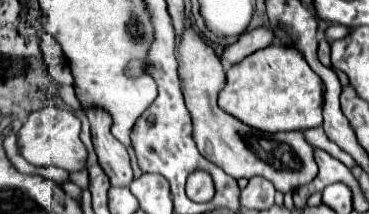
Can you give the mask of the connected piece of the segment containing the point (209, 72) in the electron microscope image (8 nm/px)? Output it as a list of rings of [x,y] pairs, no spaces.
[[[190,24],[186,26],[186,34],[182,34],[176,46],[176,56],[180,62],[178,72],[186,108],[190,110],[194,122],[194,140],[204,158],[208,158],[212,164],[234,178],[264,176],[282,194],[294,192],[298,186],[304,186],[316,178],[318,164],[314,160],[314,146],[306,142],[304,132],[266,134],[242,124],[240,120],[234,120],[234,116],[218,108],[216,100],[226,82],[226,74],[220,58],[206,42],[202,42],[202,38],[190,28]]]

